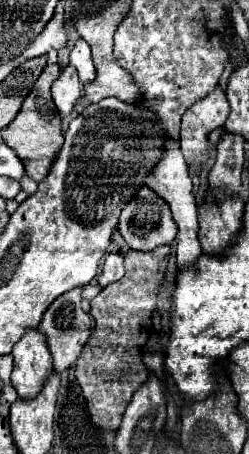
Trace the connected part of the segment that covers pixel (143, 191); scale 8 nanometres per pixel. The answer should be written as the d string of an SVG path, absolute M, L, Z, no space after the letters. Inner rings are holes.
M142 186L136 192L136 198L132 198L132 202L128 202L128 206L124 206L124 210L120 212L120 218L118 218L118 230L124 238L124 242L128 244L128 248L132 248L132 250L152 250L156 246L172 244L174 236L178 232L176 222L172 220L172 214L170 214L170 206L148 186Z

